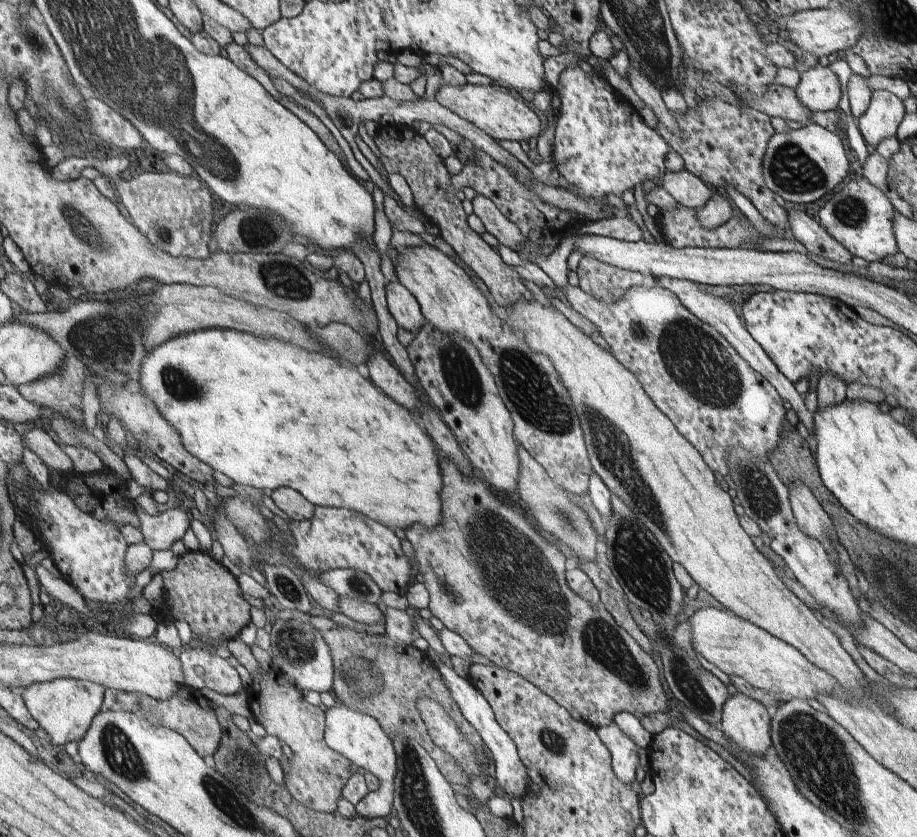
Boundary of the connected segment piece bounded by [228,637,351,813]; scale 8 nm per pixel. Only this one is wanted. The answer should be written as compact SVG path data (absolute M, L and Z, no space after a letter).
M236 637L236 640L230 640L228 642L228 650L240 662L240 665L248 669L252 678L254 678L254 682L252 682L249 688L250 694L248 700L250 710L256 722L266 730L267 735L274 736L281 742L284 742L284 745L290 748L293 753L293 758L288 758L287 760L291 765L290 771L283 772L284 783L288 792L298 802L313 811L326 813L335 813L338 811L338 800L343 797L343 789L346 787L348 780L351 779L351 761L326 745L326 738L324 737L324 712L320 710L319 706L308 704L304 700L304 696L300 694L300 690L294 684L292 684L292 690L290 690L290 684L288 682L274 680L272 676L278 676L276 670L262 672L254 654L252 654L251 648L248 648L248 644L244 644L239 637Z

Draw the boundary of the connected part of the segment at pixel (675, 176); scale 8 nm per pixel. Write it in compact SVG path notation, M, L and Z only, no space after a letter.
M686 169L682 172L666 171L662 187L679 203L688 208L700 210L709 205L714 192Z

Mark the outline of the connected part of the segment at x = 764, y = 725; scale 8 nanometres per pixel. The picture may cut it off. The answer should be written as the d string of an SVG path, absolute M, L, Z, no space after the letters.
M742 693L730 695L722 706L719 728L734 747L748 756L764 756L773 746L768 710Z

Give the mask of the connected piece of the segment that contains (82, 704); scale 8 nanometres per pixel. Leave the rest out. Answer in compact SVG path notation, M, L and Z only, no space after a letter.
M68 678L34 684L22 692L22 700L30 716L47 733L52 744L63 747L68 742L79 743L87 735L95 717L101 712L104 697L105 688L102 685Z

